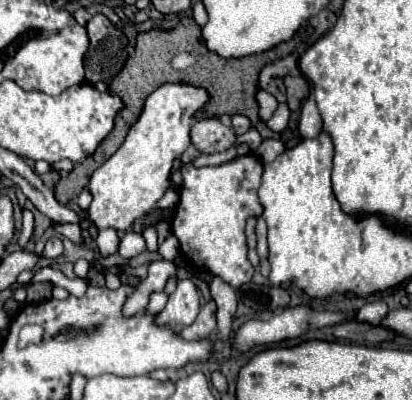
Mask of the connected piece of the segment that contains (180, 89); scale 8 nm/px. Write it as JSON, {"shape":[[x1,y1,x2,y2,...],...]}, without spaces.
{"shape":[[183,82,163,84,147,98,143,112,127,134,125,142,103,166,91,174,89,190,93,194,93,202,89,208,89,218,99,230,131,228,131,224,147,214,167,192,171,186,169,174,173,162,191,146,191,120,195,112,207,104,207,100,209,92,205,88]]}

